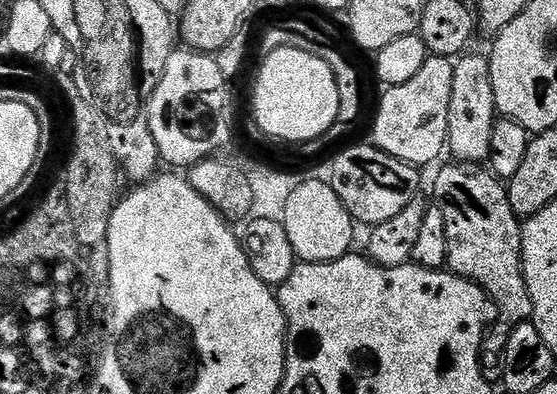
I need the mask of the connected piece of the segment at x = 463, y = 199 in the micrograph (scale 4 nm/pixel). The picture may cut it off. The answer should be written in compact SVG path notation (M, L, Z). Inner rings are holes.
M468 163L451 164L437 175L434 197L446 219L447 268L482 286L497 306L508 305L512 293L528 292L522 271L521 218L510 207L505 182L495 173Z

